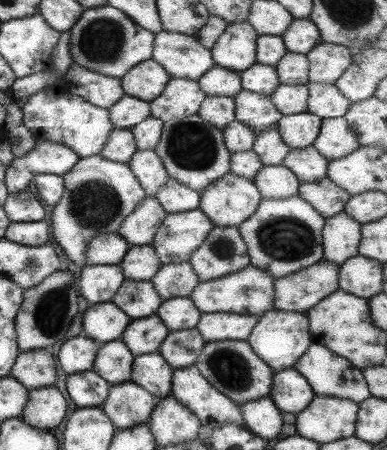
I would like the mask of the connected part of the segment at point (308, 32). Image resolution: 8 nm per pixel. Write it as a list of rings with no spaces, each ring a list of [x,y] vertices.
[[[307,18],[292,19],[280,39],[287,52],[301,55],[306,55],[311,48],[321,43],[317,27]]]

